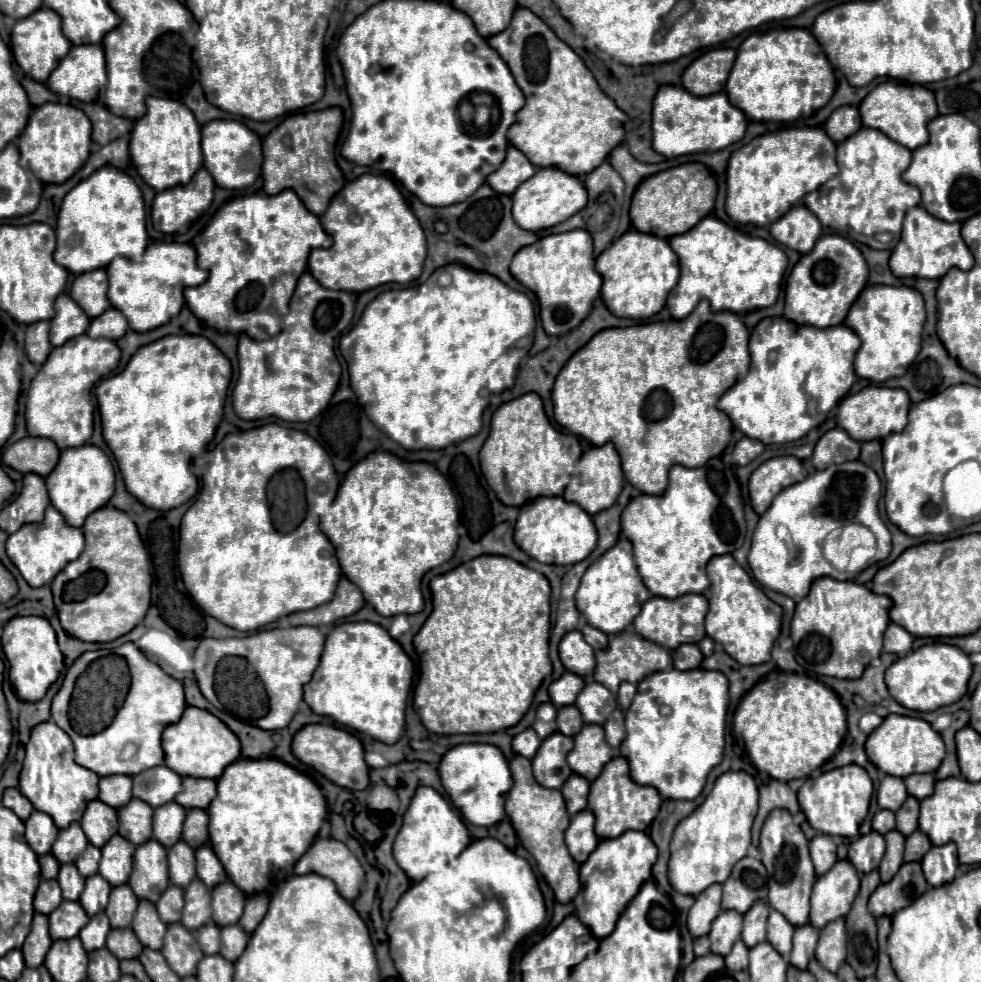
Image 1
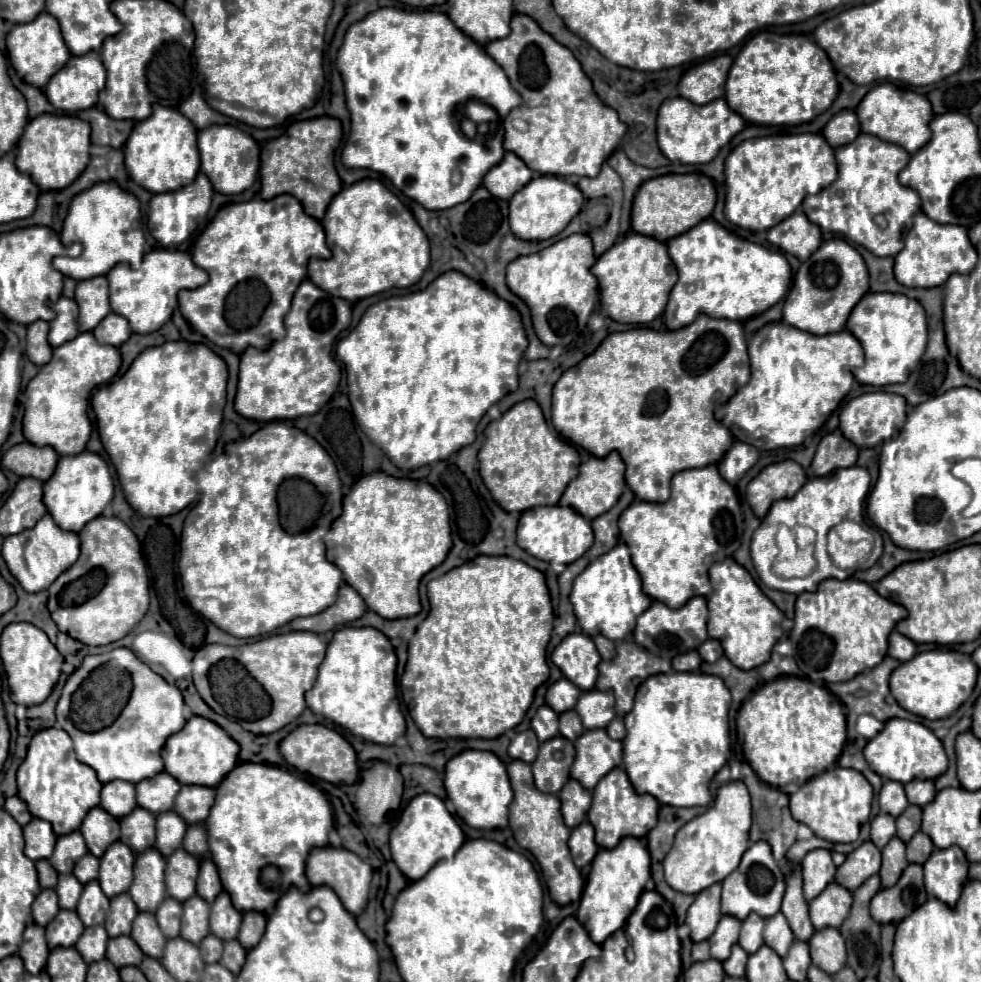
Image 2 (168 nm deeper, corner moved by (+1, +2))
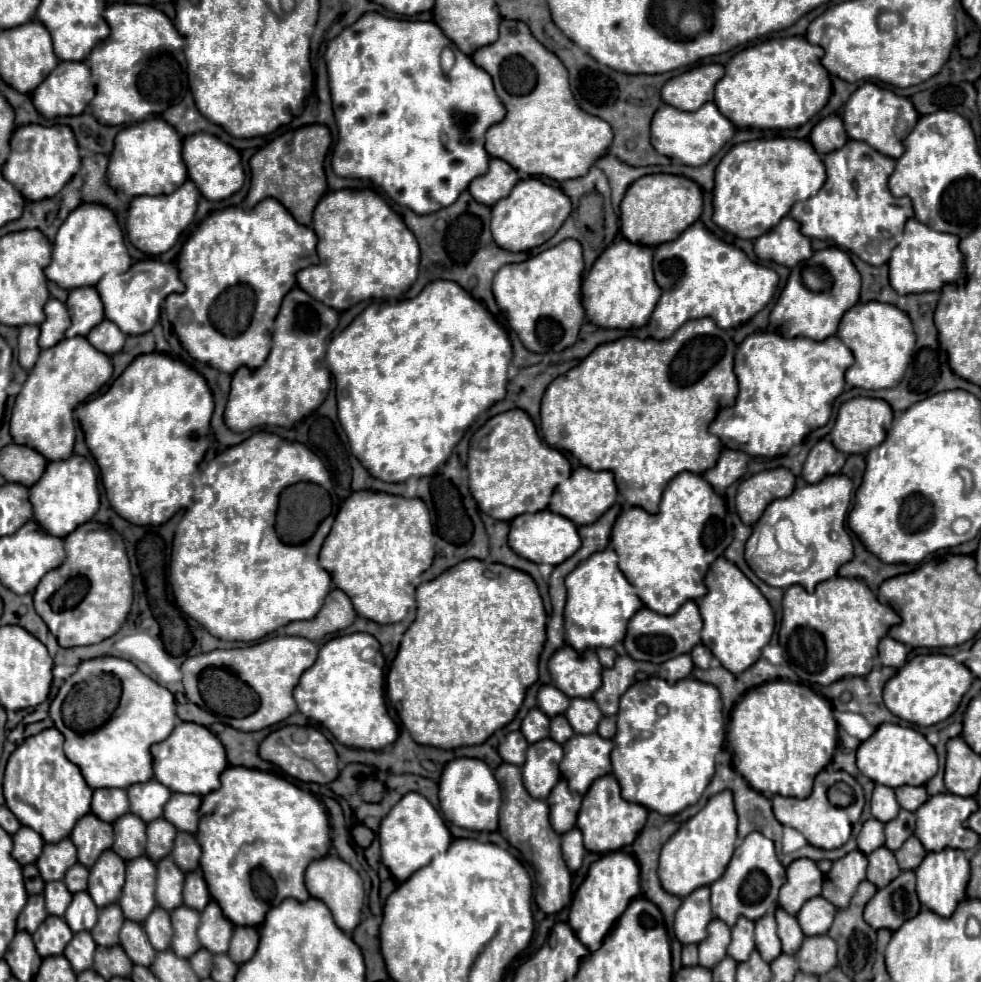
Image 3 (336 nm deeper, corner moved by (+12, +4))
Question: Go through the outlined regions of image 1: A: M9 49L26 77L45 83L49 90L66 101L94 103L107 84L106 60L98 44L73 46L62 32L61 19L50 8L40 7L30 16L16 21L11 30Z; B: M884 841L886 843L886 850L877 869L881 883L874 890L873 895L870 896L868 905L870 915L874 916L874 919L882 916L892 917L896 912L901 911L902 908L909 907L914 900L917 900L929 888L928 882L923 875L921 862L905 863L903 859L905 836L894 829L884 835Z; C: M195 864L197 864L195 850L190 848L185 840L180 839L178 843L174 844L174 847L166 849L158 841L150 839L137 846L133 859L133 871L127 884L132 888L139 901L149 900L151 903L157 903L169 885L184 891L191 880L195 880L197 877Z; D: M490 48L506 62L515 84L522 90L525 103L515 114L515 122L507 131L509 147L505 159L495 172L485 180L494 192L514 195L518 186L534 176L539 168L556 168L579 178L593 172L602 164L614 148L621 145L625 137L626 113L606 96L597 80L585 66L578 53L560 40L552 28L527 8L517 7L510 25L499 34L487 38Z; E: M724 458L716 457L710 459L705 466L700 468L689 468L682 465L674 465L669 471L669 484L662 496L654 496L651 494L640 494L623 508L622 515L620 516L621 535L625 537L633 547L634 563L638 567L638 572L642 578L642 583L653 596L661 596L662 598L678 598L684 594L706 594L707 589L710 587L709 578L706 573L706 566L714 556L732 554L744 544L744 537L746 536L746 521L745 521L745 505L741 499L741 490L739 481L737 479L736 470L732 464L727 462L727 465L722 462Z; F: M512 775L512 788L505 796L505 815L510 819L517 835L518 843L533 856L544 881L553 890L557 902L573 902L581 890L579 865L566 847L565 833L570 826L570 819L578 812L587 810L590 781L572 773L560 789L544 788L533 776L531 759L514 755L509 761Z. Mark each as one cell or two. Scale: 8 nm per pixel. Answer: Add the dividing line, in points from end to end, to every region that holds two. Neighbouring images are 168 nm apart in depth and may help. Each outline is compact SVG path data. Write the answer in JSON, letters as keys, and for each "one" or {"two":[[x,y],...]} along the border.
{"A":{"two":[[71,45],[64,57],[49,73],[45,83]]},"B":{"two":[[904,863],[898,868],[891,879],[881,883]]},"C":{"two":[[167,849],[166,862],[169,884]]},"D":{"two":[[509,145],[513,145],[536,169]]},"E":"one","F":{"two":[[560,789],[559,792],[570,817]]}}

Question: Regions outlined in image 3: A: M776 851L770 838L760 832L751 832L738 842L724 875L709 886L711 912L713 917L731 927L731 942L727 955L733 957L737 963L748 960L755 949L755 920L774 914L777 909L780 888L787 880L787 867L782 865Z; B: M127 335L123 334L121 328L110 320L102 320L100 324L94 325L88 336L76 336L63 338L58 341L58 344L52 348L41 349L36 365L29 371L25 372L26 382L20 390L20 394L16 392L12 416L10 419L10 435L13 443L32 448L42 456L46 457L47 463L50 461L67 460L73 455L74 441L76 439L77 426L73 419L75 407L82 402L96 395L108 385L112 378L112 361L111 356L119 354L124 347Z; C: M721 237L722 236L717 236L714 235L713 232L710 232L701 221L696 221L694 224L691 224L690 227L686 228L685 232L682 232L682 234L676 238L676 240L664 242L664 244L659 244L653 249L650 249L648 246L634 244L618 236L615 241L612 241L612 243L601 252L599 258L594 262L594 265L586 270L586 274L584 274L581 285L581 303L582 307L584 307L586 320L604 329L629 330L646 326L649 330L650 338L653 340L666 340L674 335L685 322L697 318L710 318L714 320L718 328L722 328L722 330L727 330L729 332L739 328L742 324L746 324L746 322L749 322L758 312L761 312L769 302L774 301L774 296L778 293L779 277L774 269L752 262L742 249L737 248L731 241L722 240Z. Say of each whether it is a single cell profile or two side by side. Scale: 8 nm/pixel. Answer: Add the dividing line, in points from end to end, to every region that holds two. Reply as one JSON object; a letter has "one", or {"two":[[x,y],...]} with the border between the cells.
{"A":{"two":[[754,921],[745,916],[740,916],[731,927]]},"B":{"two":[[85,336],[96,348],[110,356]]},"C":{"two":[[653,249],[653,276],[655,283],[661,289],[661,293],[649,315],[646,325]]}}

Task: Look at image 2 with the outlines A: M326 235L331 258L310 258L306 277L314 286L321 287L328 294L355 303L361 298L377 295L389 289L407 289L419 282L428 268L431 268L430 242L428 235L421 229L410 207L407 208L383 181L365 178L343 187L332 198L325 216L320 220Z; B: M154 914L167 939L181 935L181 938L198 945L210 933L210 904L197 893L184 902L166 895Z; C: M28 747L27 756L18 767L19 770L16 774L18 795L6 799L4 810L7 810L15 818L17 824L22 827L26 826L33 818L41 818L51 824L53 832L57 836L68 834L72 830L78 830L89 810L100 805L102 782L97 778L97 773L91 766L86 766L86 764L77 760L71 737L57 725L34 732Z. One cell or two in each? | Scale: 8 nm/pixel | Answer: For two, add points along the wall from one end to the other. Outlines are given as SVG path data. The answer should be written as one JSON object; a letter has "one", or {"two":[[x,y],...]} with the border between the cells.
{"A":"one","B":{"two":[[182,902],[182,914],[179,925],[180,934]]},"C":{"two":[[18,794],[18,797],[34,817]]}}

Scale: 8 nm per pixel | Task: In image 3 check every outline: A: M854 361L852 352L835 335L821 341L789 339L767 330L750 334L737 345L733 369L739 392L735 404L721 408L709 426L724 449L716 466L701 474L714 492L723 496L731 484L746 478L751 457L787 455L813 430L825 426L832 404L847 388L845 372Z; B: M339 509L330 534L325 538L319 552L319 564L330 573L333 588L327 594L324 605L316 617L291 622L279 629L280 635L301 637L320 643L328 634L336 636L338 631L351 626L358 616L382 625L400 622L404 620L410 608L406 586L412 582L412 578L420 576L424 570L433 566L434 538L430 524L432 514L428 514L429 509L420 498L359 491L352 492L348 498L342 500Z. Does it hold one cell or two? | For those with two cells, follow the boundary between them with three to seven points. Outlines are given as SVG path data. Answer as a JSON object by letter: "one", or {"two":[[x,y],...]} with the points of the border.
{"A":{"two":[[724,448],[741,450],[750,457]]},"B":{"two":[[333,588],[339,588],[345,593],[358,615]]}}

